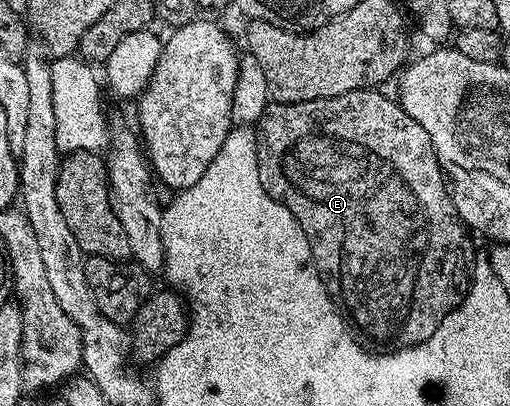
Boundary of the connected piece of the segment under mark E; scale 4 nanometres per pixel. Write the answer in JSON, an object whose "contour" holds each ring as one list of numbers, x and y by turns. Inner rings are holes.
{"contour":[[360,88,351,90,347,94,339,94,335,98,326,100,312,100,311,102,295,102,294,104,270,103,260,120,255,125,257,133,257,165,259,166,259,182,263,182,263,190,271,194,287,210,293,212,293,217,303,226,303,234,307,234,307,242,313,251,313,263,317,271,321,273,321,281,325,283,325,289,334,304,341,309,342,313,351,321,354,329,366,332,377,346,388,346,390,349,410,348,421,344,451,314,456,308,461,307,461,299,467,294,471,269,475,263,473,256,473,240,470,229,465,227,459,213,451,206,436,208,429,200,413,200,409,208,404,208,397,199,404,192,441,192,446,191,447,177,441,170,441,163,437,160,437,151,433,149,431,138,411,114,402,110,400,103,389,96,384,96,377,88],[385,184,393,184,389,188,389,196,393,201,390,204,381,204,385,196]]}

